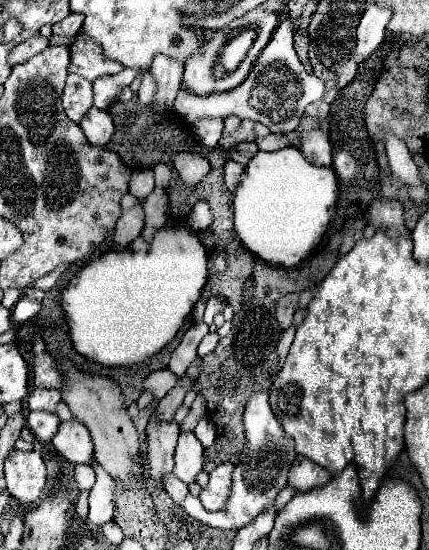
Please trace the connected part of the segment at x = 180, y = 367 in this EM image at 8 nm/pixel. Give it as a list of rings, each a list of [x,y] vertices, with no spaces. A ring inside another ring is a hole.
[[[201,321],[195,323],[193,327],[189,327],[181,339],[181,343],[177,345],[177,349],[171,353],[171,361],[169,361],[169,369],[181,377],[187,367],[197,359],[197,345],[201,343],[201,339],[209,333],[209,327]]]

